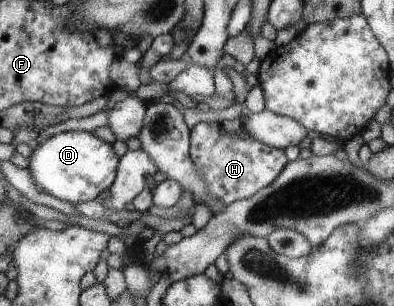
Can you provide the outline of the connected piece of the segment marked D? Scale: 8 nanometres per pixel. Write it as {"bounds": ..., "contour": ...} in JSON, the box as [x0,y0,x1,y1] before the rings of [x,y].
{"bounds":[28,131,120,206],"contour":[[[82,131],[63,132],[51,136],[49,140],[33,146],[32,154],[28,159],[28,170],[37,187],[40,187],[46,194],[61,200],[65,205],[70,203],[73,206],[95,201],[102,192],[109,190],[115,184],[116,170],[119,168],[120,161],[111,148],[111,144],[99,140],[95,134]]]}

